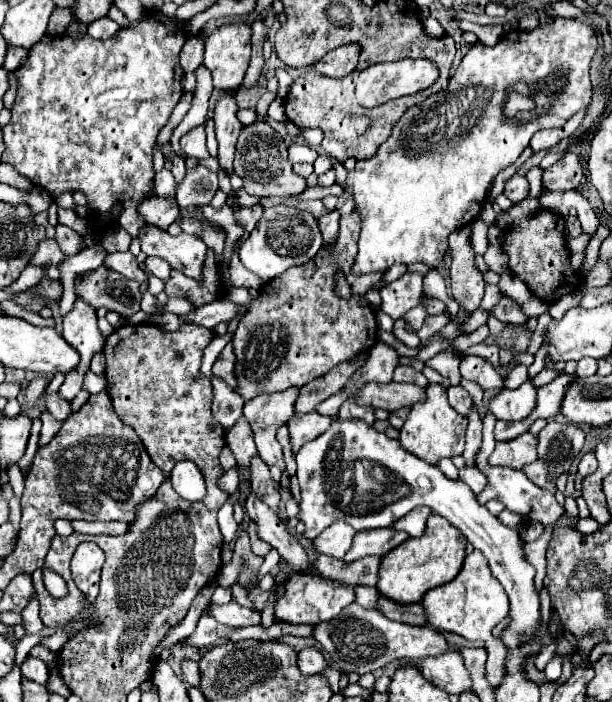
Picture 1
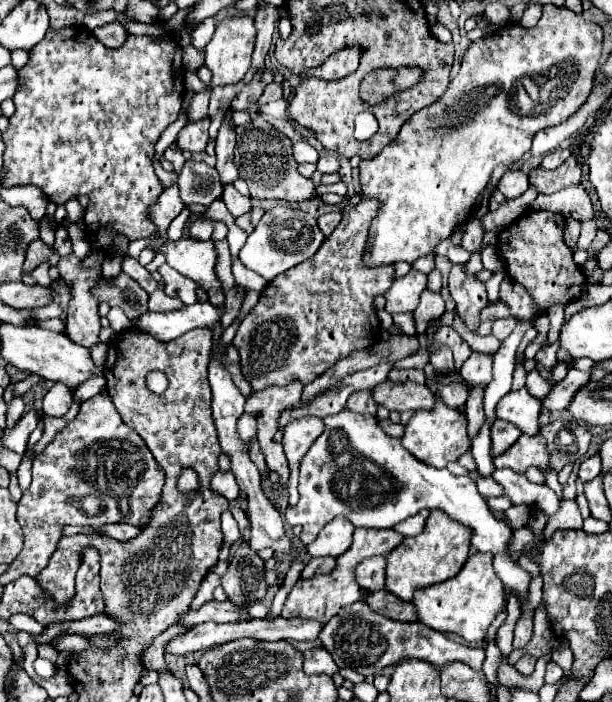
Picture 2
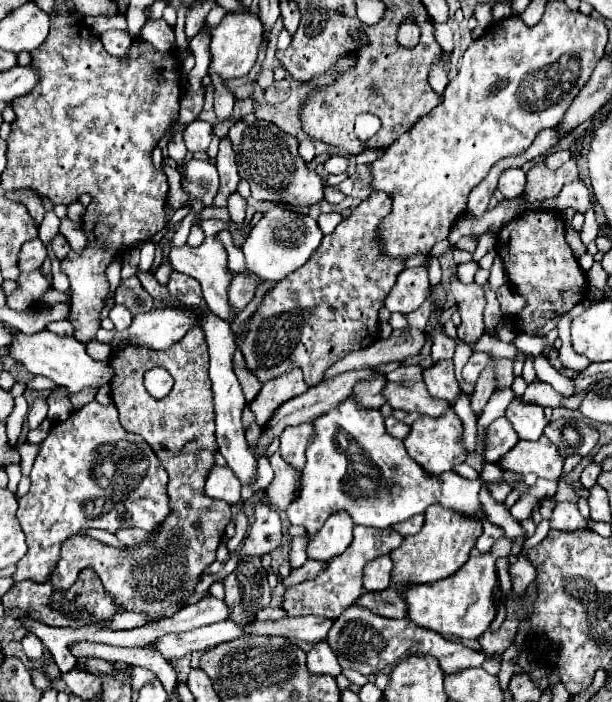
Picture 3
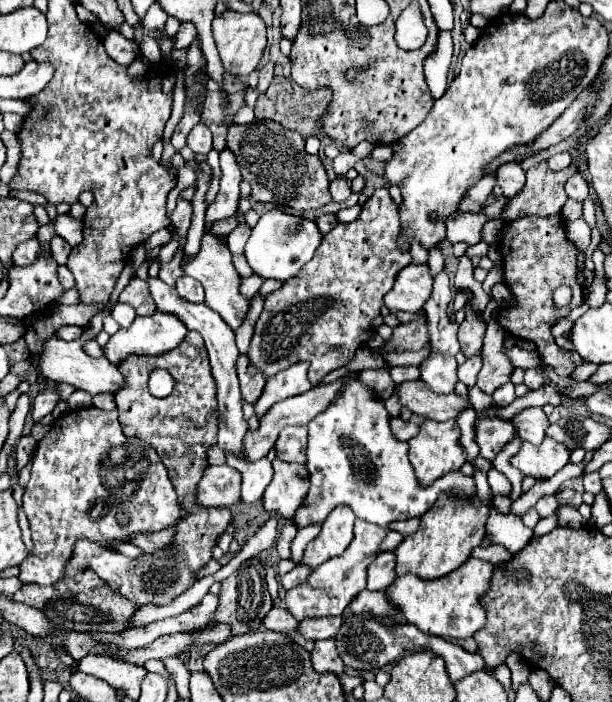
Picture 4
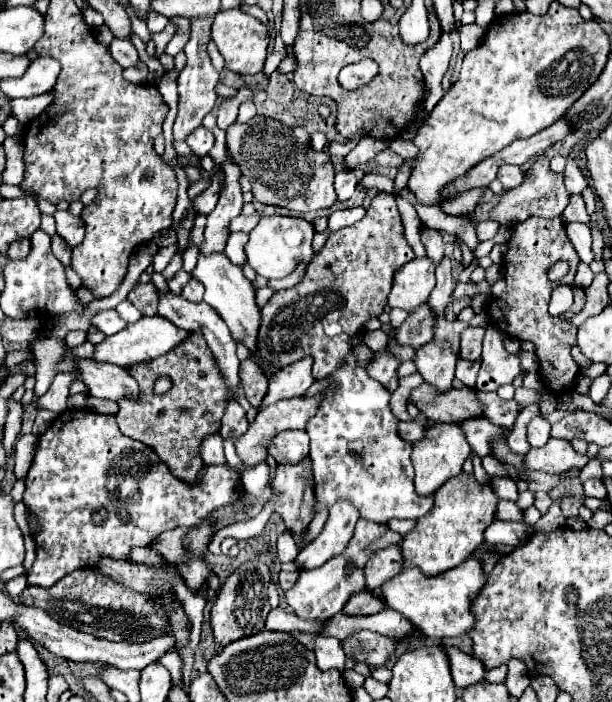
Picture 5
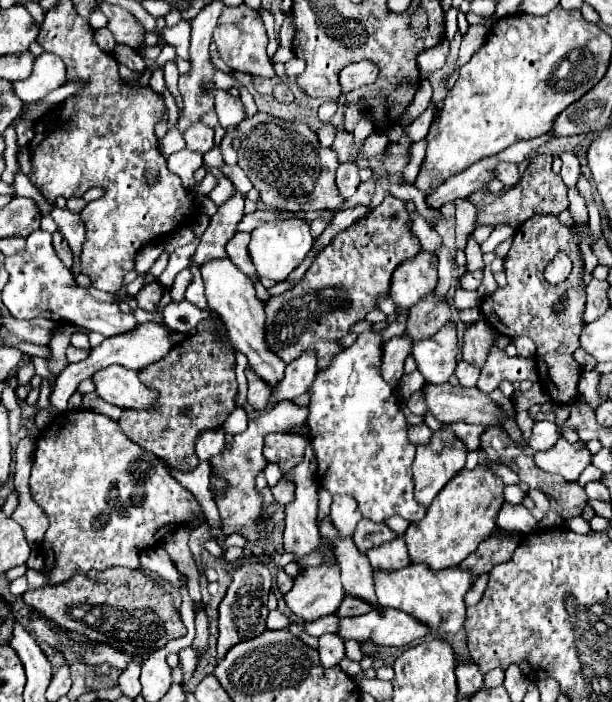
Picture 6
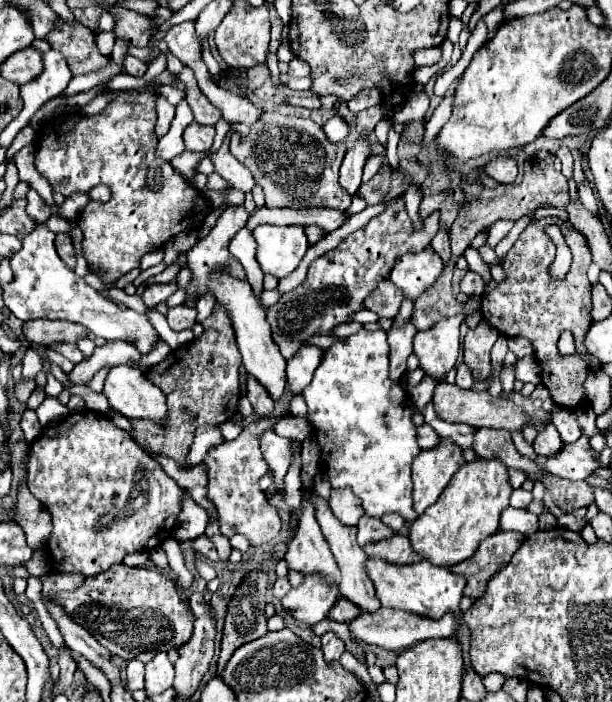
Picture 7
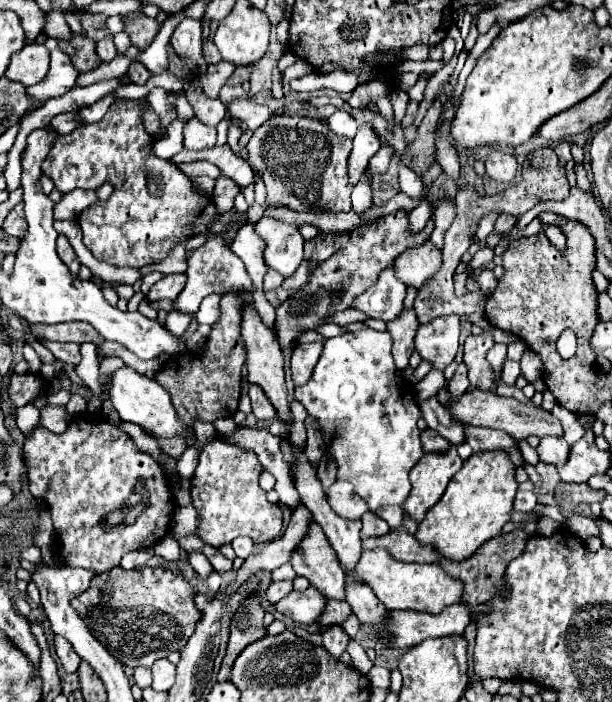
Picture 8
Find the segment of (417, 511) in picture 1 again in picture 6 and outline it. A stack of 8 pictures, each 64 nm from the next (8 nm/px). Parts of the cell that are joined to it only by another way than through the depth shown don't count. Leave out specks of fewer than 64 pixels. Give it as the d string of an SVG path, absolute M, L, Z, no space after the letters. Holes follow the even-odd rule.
M392 516L392 518L386 520L386 526L388 526L390 530L394 530L396 534L402 536L410 524L408 524L408 520L404 520L404 518L400 518L400 516Z

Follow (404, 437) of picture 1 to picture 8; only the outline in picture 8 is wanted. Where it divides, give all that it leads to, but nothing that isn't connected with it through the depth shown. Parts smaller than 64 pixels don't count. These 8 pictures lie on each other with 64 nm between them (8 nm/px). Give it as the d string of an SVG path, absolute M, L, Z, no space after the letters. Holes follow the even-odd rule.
M450 446L448 452L424 454L418 464L410 470L412 492L404 504L408 516L416 522L424 520L428 508L432 508L444 494L450 478L462 468L462 458L456 452L456 446Z

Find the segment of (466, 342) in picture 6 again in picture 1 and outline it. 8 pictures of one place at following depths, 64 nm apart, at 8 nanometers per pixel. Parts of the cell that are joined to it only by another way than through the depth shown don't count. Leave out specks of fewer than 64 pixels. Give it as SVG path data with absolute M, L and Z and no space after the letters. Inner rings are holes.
M464 226L452 232L452 236L448 238L452 252L450 288L452 288L452 296L462 304L462 308L474 312L484 296L484 278L474 262L476 252L470 246L470 234L472 228Z

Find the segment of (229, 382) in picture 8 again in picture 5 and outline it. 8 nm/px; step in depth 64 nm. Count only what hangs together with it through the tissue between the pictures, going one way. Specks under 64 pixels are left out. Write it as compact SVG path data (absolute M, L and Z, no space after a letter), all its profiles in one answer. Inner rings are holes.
M192 332L182 344L172 348L172 352L154 358L150 362L140 362L128 368L132 378L140 384L140 396L136 400L118 400L118 426L124 436L148 444L160 460L170 468L172 476L180 478L184 484L192 486L198 472L204 468L200 446L206 436L220 432L220 418L224 416L228 390L218 374L210 348L200 332ZM160 374L172 378L172 388L168 394L156 396L152 392L154 380Z

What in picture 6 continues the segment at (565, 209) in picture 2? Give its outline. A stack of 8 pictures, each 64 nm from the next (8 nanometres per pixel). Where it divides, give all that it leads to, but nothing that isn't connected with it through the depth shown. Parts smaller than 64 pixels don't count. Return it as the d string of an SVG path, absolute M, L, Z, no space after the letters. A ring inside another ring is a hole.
M562 152L560 154L562 158L562 180L568 188L576 188L578 184L578 178L580 178L580 166L578 166L578 158L572 154L572 152Z

